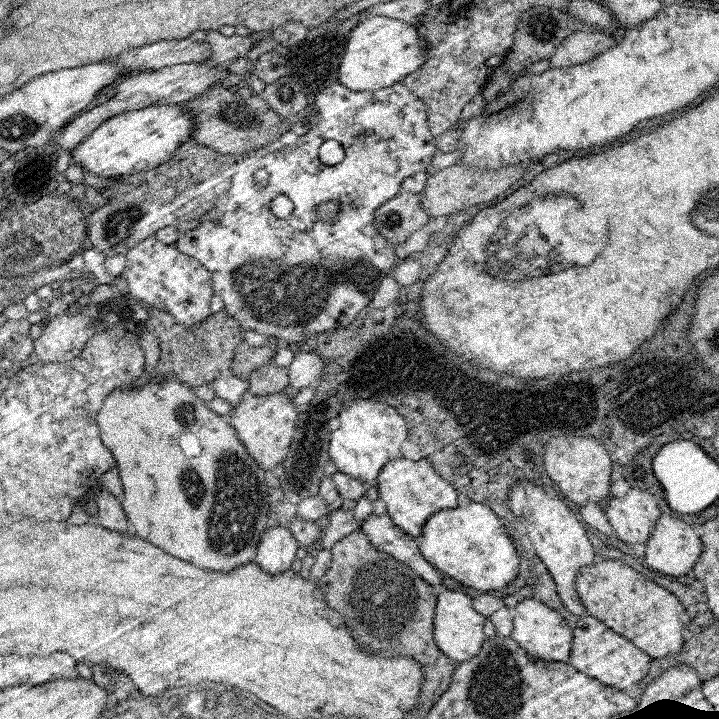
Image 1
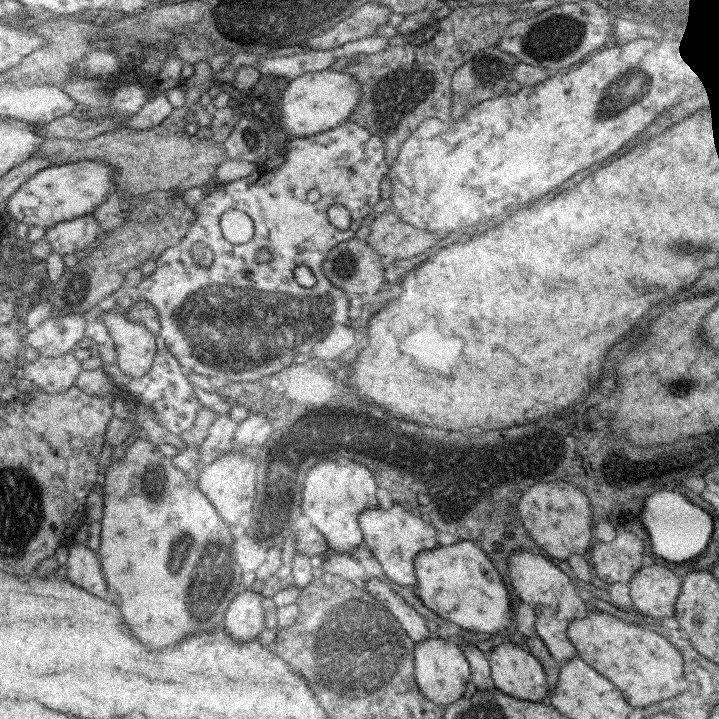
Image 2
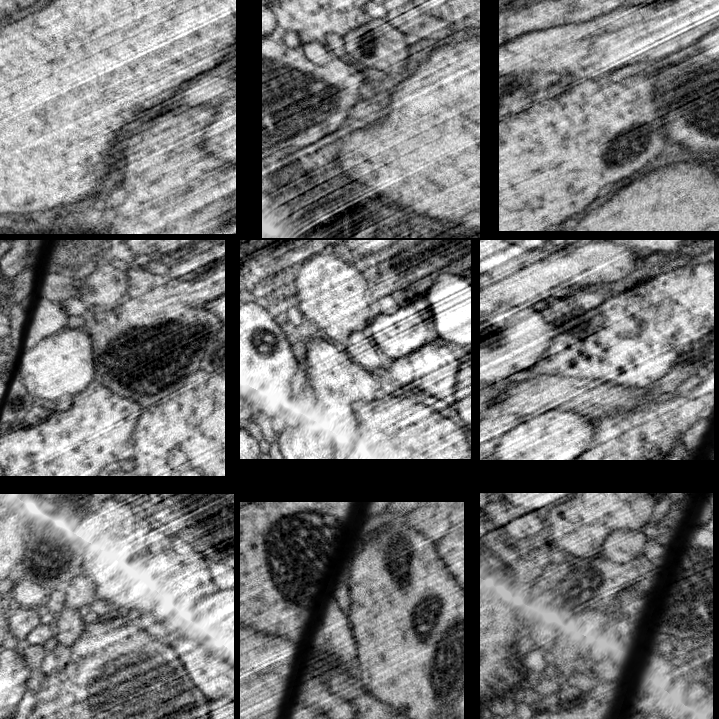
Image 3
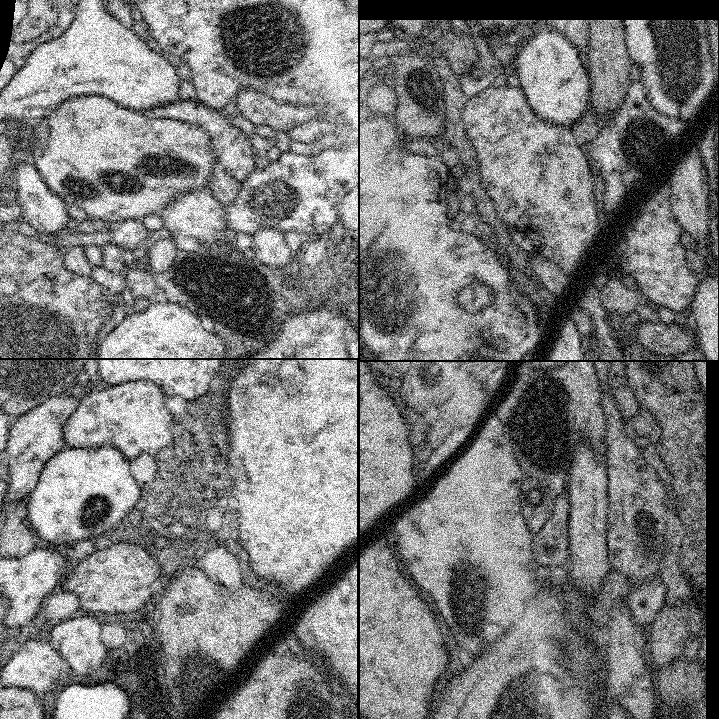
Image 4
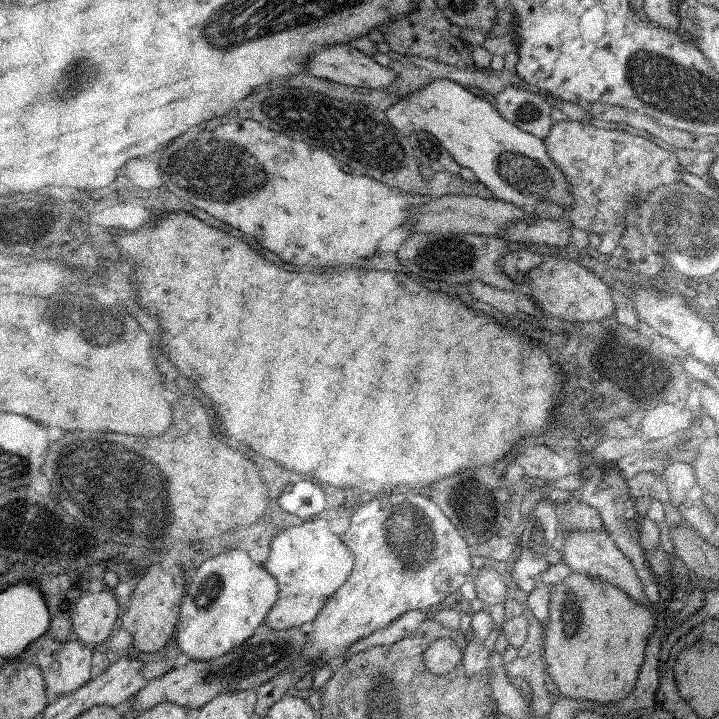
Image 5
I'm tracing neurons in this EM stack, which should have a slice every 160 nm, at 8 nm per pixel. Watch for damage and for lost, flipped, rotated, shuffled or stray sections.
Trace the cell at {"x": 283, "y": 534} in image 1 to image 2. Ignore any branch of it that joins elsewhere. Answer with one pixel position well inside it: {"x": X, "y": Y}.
{"x": 246, "y": 618}

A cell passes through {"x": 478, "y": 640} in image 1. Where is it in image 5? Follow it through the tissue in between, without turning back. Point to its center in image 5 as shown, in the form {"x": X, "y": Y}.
{"x": 290, "y": 718}

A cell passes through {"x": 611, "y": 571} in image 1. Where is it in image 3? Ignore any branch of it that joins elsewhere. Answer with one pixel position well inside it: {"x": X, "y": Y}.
{"x": 425, "y": 452}

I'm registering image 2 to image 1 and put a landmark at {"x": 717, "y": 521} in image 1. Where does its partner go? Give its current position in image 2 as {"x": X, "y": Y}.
{"x": 693, "y": 553}

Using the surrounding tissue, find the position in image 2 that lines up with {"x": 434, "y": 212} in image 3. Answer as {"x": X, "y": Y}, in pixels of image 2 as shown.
{"x": 395, "y": 437}

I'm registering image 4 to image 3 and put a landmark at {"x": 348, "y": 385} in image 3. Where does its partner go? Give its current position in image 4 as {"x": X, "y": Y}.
{"x": 42, "y": 578}

